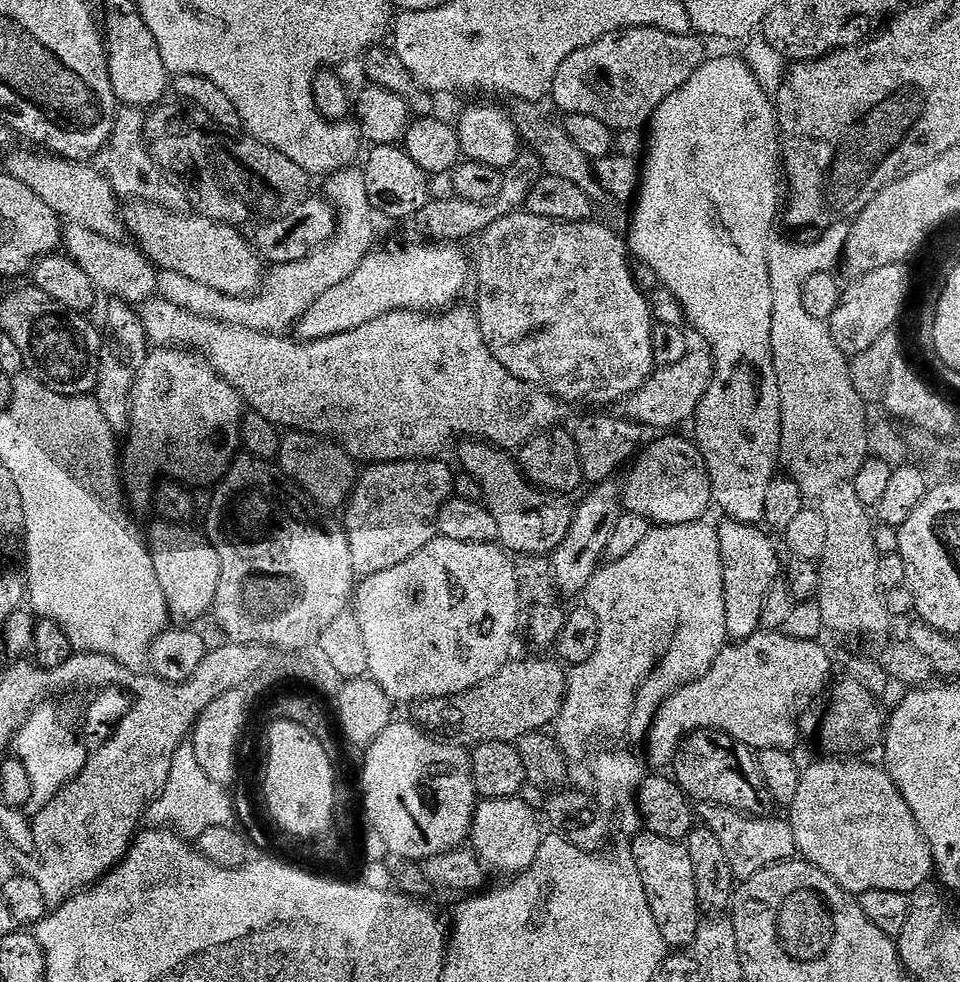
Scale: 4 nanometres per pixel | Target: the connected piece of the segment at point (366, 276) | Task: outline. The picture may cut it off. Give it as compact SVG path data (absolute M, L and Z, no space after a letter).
M424 242L428 244L392 244L389 248L377 247L369 252L367 258L346 278L346 282L338 282L306 310L306 314L294 329L301 341L321 340L334 334L342 334L346 330L358 330L358 326L366 326L366 322L374 322L391 312L423 312L436 314L447 310L457 303L464 283L470 280L470 260L464 257L463 247L452 242Z

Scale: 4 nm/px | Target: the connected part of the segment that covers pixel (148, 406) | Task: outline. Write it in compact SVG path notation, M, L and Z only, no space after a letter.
M160 346L149 351L134 382L132 413L126 429L128 445L122 448L122 484L131 507L147 509L154 485L161 478L193 482L207 476L223 477L241 447L240 421L245 411L240 395L216 374L203 356L179 346Z

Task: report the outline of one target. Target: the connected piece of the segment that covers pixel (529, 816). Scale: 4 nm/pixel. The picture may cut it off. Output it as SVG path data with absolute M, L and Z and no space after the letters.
M519 798L477 803L470 833L471 847L491 871L493 868L496 872L512 872L511 874L524 872L534 862L540 849L542 831L536 820L539 820L537 813L527 808Z

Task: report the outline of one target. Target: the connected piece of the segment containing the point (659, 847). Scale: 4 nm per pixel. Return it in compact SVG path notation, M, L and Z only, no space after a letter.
M647 830L637 831L631 840L630 855L636 864L636 872L648 895L650 910L658 922L658 930L665 945L672 950L691 949L700 929L702 909L694 880L694 862L690 862L687 843L671 841Z

